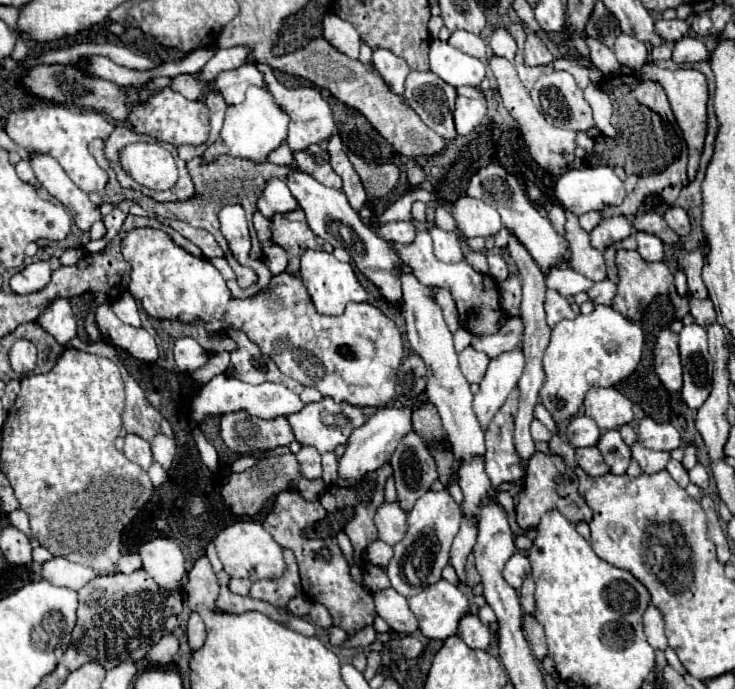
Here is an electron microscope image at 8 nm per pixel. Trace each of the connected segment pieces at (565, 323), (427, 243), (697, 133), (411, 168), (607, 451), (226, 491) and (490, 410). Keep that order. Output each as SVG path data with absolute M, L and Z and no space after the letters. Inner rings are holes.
M595 306L587 316L561 320L551 330L551 342L545 350L543 366L547 382L541 388L541 404L551 412L555 422L569 420L577 414L589 388L613 386L627 378L639 364L643 350L643 330L611 306Z
M417 232L415 240L411 244L399 244L399 242L391 242L391 244L395 246L397 254L413 268L415 278L423 286L447 288L453 294L453 298L457 302L459 318L461 318L465 330L469 330L471 334L477 334L477 336L491 334L491 332L499 330L499 326L503 324L503 312L501 312L501 306L499 306L499 290L495 288L497 284L495 284L493 278L475 272L465 260L461 260L459 264L445 264L445 262L437 260L435 254L433 254L429 232Z
M647 62L639 72L639 78L643 80L653 80L659 82L669 98L673 116L677 120L677 124L683 130L683 138L687 142L689 148L689 166L687 166L687 176L689 180L695 180L697 168L699 168L699 158L703 152L703 142L707 136L707 100L709 100L709 88L707 88L707 78L705 74L701 74L699 70L693 68L685 68L685 70L665 70L665 68L657 68L653 62Z
M407 158L405 168L407 168L407 180L409 180L409 184L413 188L417 188L425 180L425 170L415 162L415 158Z
M617 432L603 434L599 438L599 442L597 442L597 448L599 448L601 456L605 458L605 462L609 464L609 472L611 474L625 474L625 470L629 466L629 460L631 460L631 450L629 450L629 446L625 446L623 438ZM609 436L611 436L611 444L607 442Z
M281 454L281 456L265 458L265 460L261 460L259 464L251 466L245 472L231 474L227 484L221 490L221 496L223 496L223 502L237 516L255 516L271 496L275 496L281 490L285 490L295 478L299 478L299 464L297 464L295 454Z
M517 346L511 352L503 352L493 358L481 380L481 390L475 394L473 410L483 428L491 422L495 412L503 406L509 392L517 386L523 372L523 350Z

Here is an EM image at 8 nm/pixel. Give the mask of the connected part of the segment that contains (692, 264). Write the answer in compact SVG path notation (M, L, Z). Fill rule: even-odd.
M679 250L675 256L677 256L677 262L679 262L681 270L687 276L689 294L693 298L699 298L699 300L707 298L707 288L703 286L703 280L701 280L701 268L703 268L703 262L705 262L701 250L693 250L693 252Z

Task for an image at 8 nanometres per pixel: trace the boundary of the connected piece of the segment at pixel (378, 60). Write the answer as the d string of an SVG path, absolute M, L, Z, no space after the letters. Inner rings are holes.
M383 48L373 50L373 62L375 62L377 72L387 82L389 90L393 94L397 94L397 96L403 96L405 78L411 72L409 66L407 66L407 62L403 62L399 56L395 56L395 54L391 54L389 50L383 50Z

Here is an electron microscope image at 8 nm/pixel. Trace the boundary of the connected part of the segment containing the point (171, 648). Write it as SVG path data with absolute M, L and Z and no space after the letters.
M173 634L163 636L157 644L149 650L149 664L151 666L171 666L175 660L175 654L179 650L179 640Z

